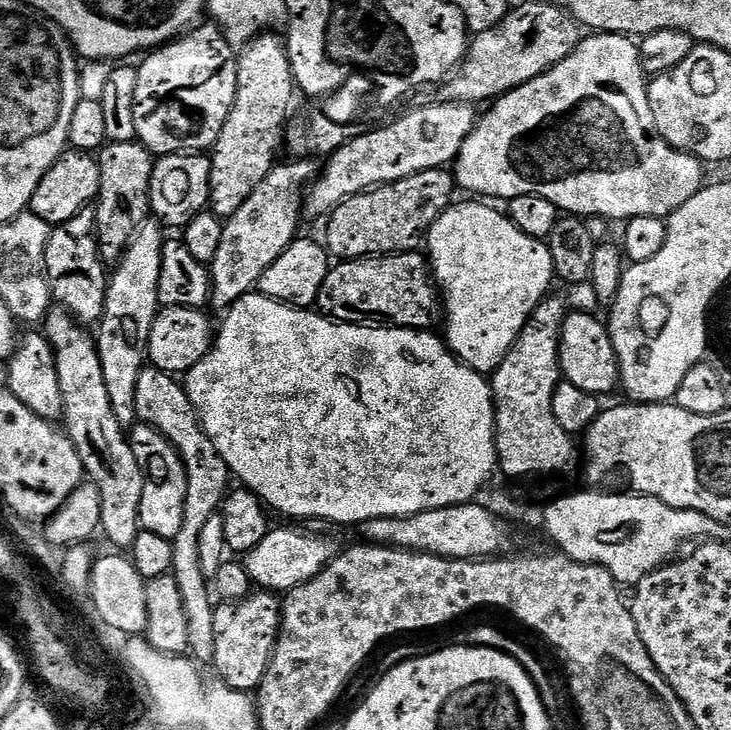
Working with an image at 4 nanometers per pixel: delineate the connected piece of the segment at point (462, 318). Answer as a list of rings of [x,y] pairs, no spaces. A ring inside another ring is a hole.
[[[453,202],[441,216],[426,237],[426,255],[430,261],[432,275],[442,293],[442,331],[448,349],[475,372],[491,374],[502,366],[506,354],[522,334],[530,314],[549,295],[554,273],[552,255],[547,243],[522,234],[518,226],[508,219],[503,211],[491,208],[491,203],[460,204]]]

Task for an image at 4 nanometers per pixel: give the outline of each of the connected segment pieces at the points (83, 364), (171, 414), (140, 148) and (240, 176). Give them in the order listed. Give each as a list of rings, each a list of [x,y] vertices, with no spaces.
[[[59,306],[49,307],[48,315],[42,321],[42,331],[56,355],[58,386],[62,386],[64,403],[62,427],[68,433],[70,442],[74,442],[78,458],[82,458],[85,477],[98,486],[102,494],[100,527],[103,535],[108,535],[109,542],[116,547],[113,549],[131,549],[134,538],[142,530],[140,507],[144,469],[138,466],[134,458],[129,433],[120,425],[118,418],[114,418],[95,335]]]
[[[145,366],[142,374],[138,374],[138,390],[134,394],[136,418],[139,423],[149,424],[154,430],[161,432],[184,463],[186,470],[186,506],[182,530],[172,539],[174,546],[174,562],[170,575],[178,582],[178,590],[182,593],[182,606],[186,606],[186,616],[190,622],[190,642],[188,652],[197,661],[211,661],[214,654],[214,592],[210,587],[210,576],[202,570],[202,529],[206,522],[221,511],[224,497],[230,491],[230,473],[226,462],[222,462],[222,454],[218,454],[214,442],[210,442],[210,434],[202,426],[200,416],[194,410],[190,398],[186,394],[183,383],[169,372],[163,372],[151,366]]]
[[[139,140],[108,142],[98,152],[98,186],[100,193],[94,201],[96,209],[96,237],[100,243],[100,257],[105,265],[120,263],[124,253],[132,245],[134,234],[149,219],[150,182],[154,157]]]
[[[261,34],[239,49],[236,68],[238,86],[234,106],[210,149],[210,194],[208,208],[226,221],[246,203],[246,198],[262,186],[262,178],[277,163],[276,151],[282,148],[289,123],[288,107],[292,104],[294,81],[285,41],[276,34]]]

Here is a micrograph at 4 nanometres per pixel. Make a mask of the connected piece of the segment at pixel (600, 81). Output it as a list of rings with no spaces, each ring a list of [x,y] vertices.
[[[598,32],[588,34],[581,39],[579,46],[562,62],[558,62],[549,72],[544,72],[538,78],[518,86],[514,90],[504,93],[491,105],[488,113],[481,115],[476,125],[470,130],[466,142],[462,142],[462,150],[456,155],[454,161],[454,175],[456,183],[461,189],[468,192],[477,192],[477,197],[492,198],[497,196],[501,202],[507,202],[518,198],[522,194],[538,194],[538,198],[547,198],[554,202],[554,206],[560,208],[561,213],[571,214],[576,218],[591,218],[602,216],[605,221],[620,220],[627,222],[639,216],[663,216],[672,215],[694,194],[698,194],[705,187],[705,165],[697,156],[691,156],[689,152],[678,150],[658,134],[658,126],[654,126],[654,110],[650,110],[650,98],[648,97],[649,81],[646,79],[644,68],[640,64],[640,50],[637,41],[630,36],[619,36],[613,32]]]

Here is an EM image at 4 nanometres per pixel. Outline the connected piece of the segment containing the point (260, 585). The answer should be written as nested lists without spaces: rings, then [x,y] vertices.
[[[304,526],[292,527],[296,528],[273,527],[266,538],[243,557],[243,566],[257,589],[277,594],[293,592],[298,586],[310,582],[310,578],[322,574],[322,570],[326,570],[328,563],[338,555],[338,547],[330,537],[307,532]]]

